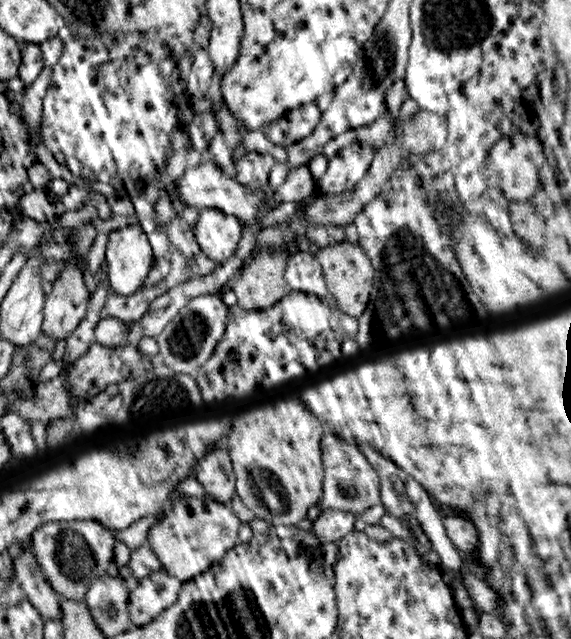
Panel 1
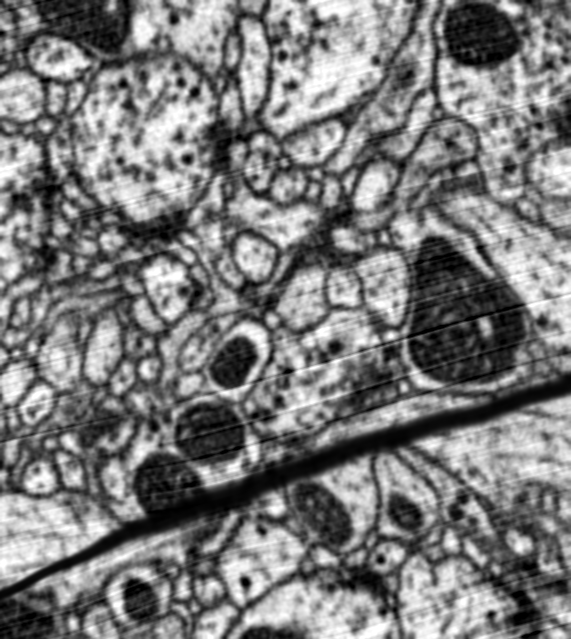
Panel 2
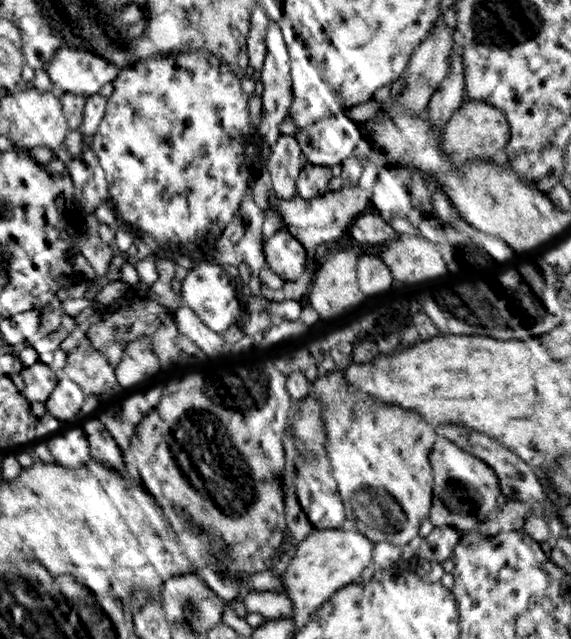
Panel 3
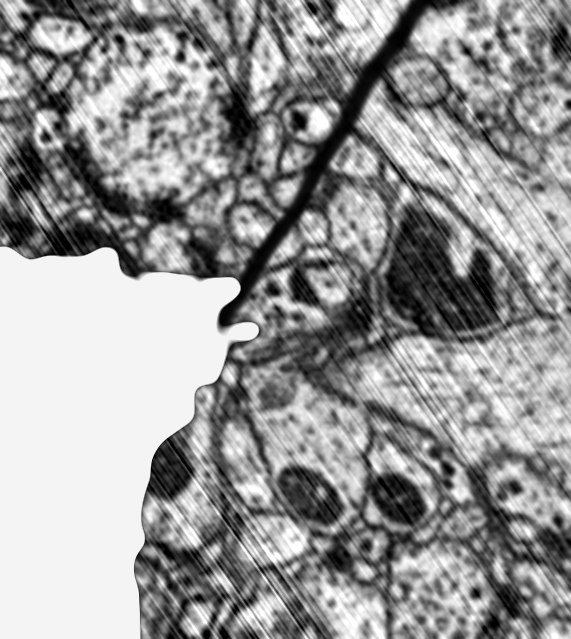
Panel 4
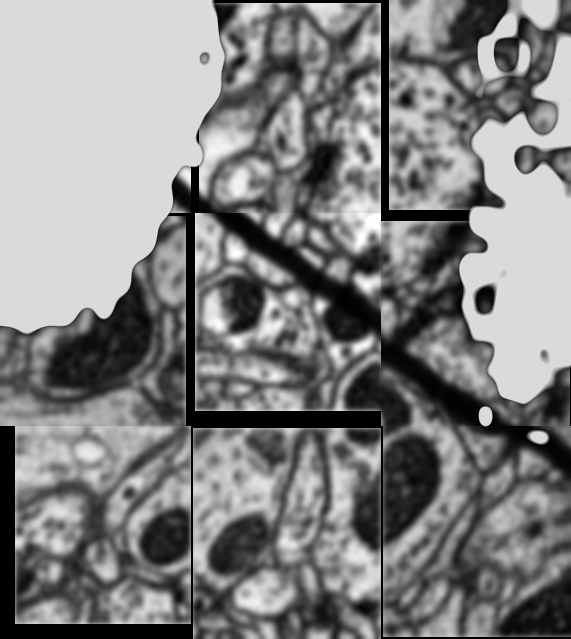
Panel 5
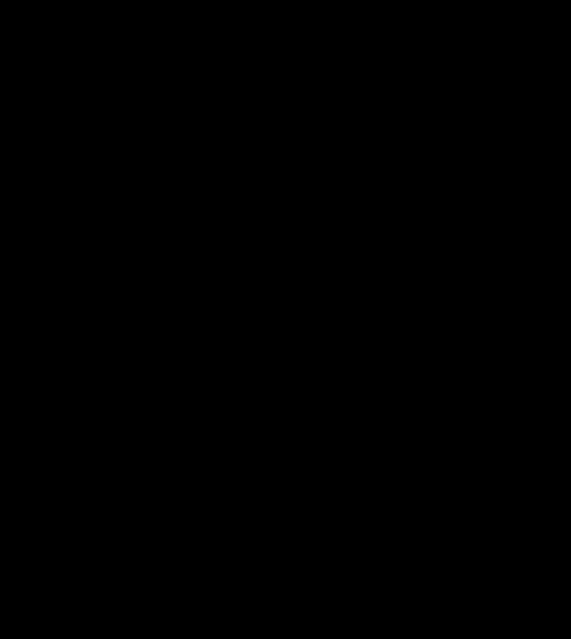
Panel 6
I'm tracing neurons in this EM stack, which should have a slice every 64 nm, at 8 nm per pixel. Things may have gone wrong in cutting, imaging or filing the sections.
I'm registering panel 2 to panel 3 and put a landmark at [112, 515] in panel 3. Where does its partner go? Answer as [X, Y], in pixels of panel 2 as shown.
[75, 544]

